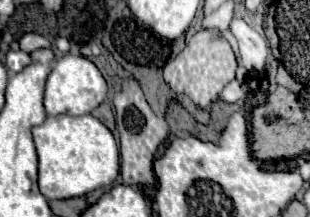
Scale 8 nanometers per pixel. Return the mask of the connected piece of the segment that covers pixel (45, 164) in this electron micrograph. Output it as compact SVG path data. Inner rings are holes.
M48 116L44 124L32 128L38 152L38 186L48 200L80 198L92 190L110 186L120 176L120 150L112 132L94 116Z

